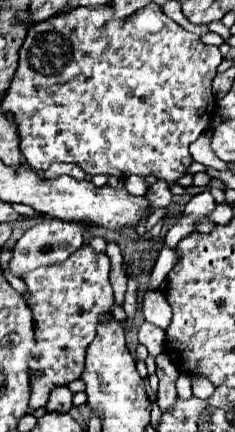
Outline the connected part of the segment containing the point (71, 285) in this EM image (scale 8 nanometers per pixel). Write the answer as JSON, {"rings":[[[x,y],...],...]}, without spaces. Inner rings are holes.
{"rings":[[[90,245],[80,247],[68,261],[60,265],[52,265],[48,269],[34,269],[32,273],[24,273],[22,281],[26,283],[26,289],[30,293],[28,307],[32,311],[34,321],[34,339],[36,345],[30,353],[30,393],[29,407],[33,409],[44,408],[48,403],[48,393],[54,387],[68,385],[76,379],[80,379],[84,371],[84,357],[86,349],[96,337],[96,325],[100,323],[102,315],[112,313],[114,309],[114,291],[110,285],[110,259],[106,253],[96,253]]]}

